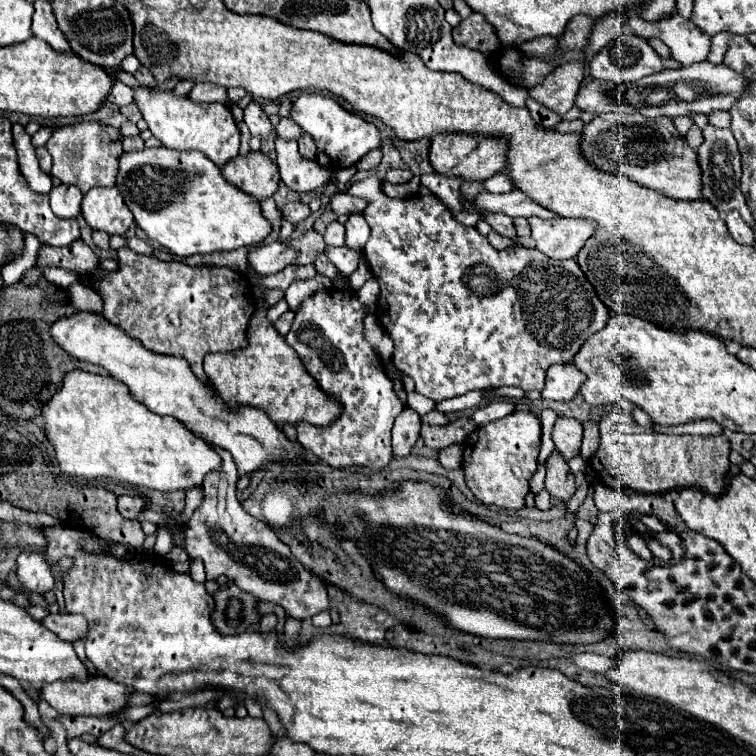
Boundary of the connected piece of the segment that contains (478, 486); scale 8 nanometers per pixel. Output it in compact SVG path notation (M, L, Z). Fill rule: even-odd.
M516 410L506 418L476 428L472 436L462 444L466 472L466 484L478 500L500 508L518 510L524 508L524 496L528 494L528 480L536 472L536 458L540 452L540 420L534 412Z

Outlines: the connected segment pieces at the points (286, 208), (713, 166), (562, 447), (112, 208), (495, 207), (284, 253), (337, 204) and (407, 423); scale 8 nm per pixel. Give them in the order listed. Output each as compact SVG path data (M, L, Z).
M290 200L290 202L286 202L286 204L282 206L282 216L284 216L284 220L288 220L288 222L292 222L292 224L302 222L308 214L310 214L310 208L308 208L304 202L300 202L300 200Z
M706 126L704 128L704 142L698 148L698 164L702 168L702 196L704 200L708 200L718 212L730 212L730 210L738 210L740 216L744 218L744 222L748 226L754 224L754 216L746 206L744 194L740 190L740 152L736 146L736 140L732 136L730 130L726 128L714 128L714 126Z
M558 418L552 428L552 440L564 460L578 456L582 444L582 424L574 418Z
M96 186L84 194L82 214L92 230L124 236L134 222L116 186Z
M514 188L508 194L490 194L490 192L482 192L476 200L476 206L484 208L484 210L492 210L492 212L502 212L506 216L522 216L522 218L558 218L556 212L536 204L534 200L530 200L522 190Z
M270 242L266 246L260 248L252 248L248 252L248 264L256 274L262 276L270 276L280 272L282 268L294 264L294 260L298 258L298 252L282 242Z
M348 192L336 194L336 196L332 198L332 210L334 210L336 216L342 216L342 214L354 214L354 212L364 212L366 204L368 204L368 200L350 196Z
M406 408L396 418L394 428L392 428L394 456L408 456L410 454L412 446L416 444L416 440L420 436L420 426L422 426L422 420L412 408Z

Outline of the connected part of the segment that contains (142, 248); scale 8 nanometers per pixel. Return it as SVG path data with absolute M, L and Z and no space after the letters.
M130 236L130 238L126 238L126 244L128 244L134 252L138 252L138 254L152 254L152 246L146 244L144 240L140 240L138 236Z

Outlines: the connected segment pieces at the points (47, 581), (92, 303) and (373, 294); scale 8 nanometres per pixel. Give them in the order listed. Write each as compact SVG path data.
M20 552L18 556L18 580L22 586L30 592L44 594L54 588L54 576L50 564L44 560L42 554L30 554L30 552Z
M74 282L74 284L68 288L68 294L70 294L70 300L72 300L74 308L86 310L86 312L94 312L94 314L102 316L102 312L104 312L104 302L102 302L102 298L100 298L90 286L84 286L84 284L80 284L80 282Z
M370 278L370 280L366 280L366 284L360 288L358 298L360 298L360 302L362 302L364 306L368 306L368 304L374 304L374 302L376 302L378 292L380 292L378 280L376 280L376 278Z

